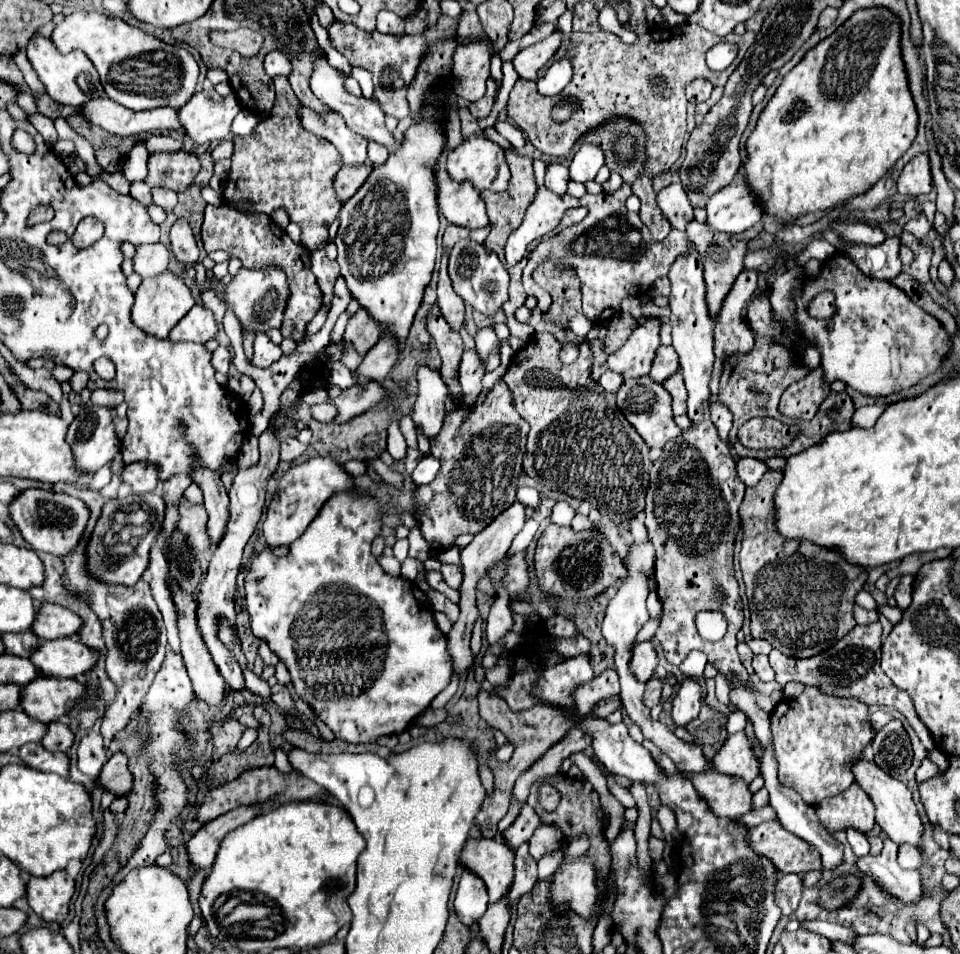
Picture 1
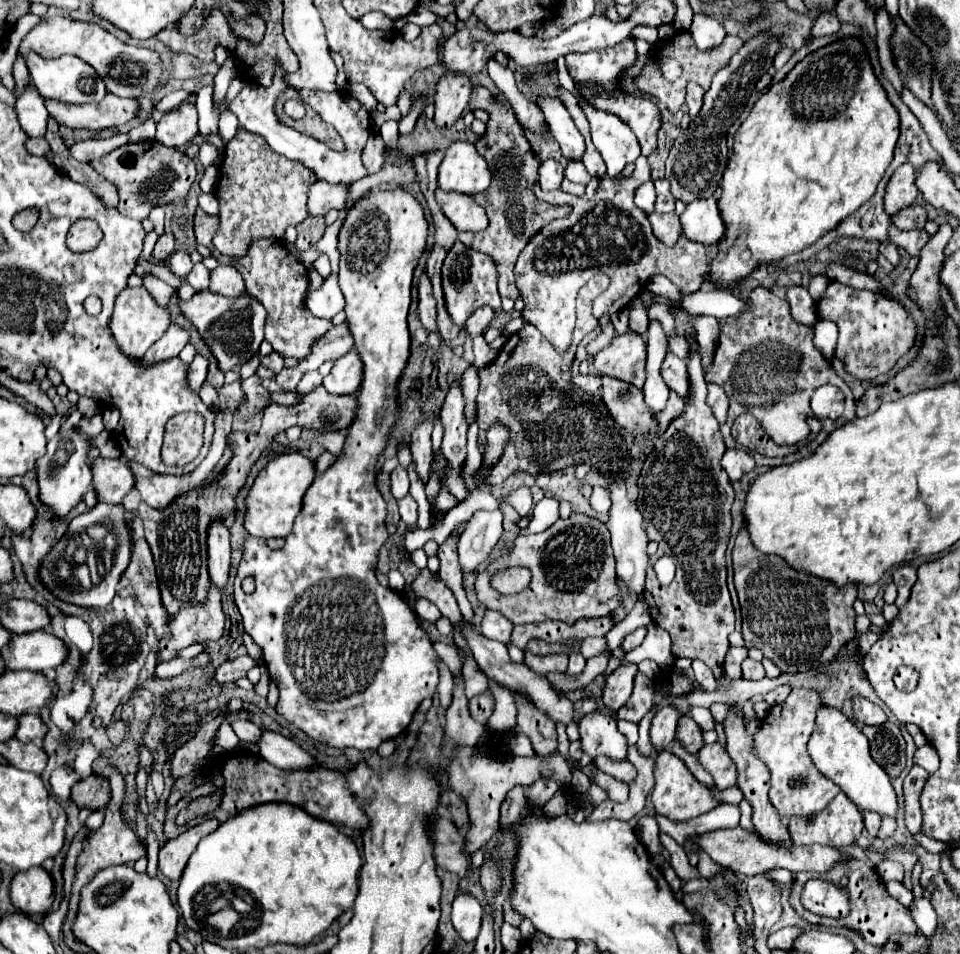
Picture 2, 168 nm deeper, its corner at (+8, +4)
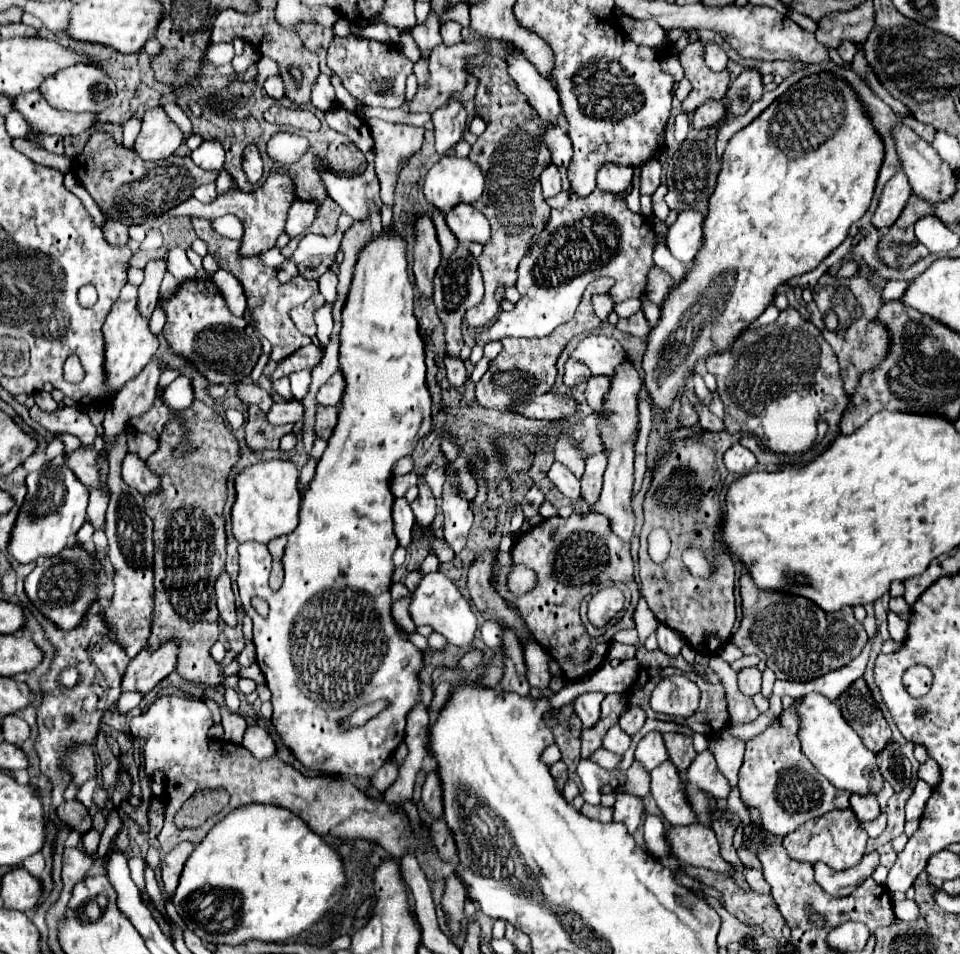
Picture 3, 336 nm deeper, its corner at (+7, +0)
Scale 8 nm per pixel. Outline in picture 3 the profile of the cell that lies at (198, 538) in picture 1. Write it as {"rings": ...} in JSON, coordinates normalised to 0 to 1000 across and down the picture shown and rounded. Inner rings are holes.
{"rings":[[[132,476],[128,480],[126,499],[132,509],[143,512],[147,518],[159,516],[159,512],[164,512],[164,499],[159,499],[159,495],[155,495],[153,486],[143,476]]]}

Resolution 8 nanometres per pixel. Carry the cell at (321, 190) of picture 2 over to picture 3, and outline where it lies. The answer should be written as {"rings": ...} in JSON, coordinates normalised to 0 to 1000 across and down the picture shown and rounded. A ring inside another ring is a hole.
{"rings":[[[307,210],[301,218],[301,224],[299,224],[299,235],[297,235],[297,245],[301,249],[307,249],[311,245],[316,245],[320,241],[320,237],[326,233],[328,229],[328,222],[330,222],[330,216],[326,212],[314,212],[314,210]]]}

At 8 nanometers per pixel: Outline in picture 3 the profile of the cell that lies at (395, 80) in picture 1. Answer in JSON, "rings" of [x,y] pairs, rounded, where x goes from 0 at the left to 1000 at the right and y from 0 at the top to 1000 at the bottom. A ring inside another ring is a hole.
{"rings":[[[370,38],[347,40],[341,52],[341,69],[353,80],[359,94],[380,111],[416,113],[422,109],[422,84],[430,75],[430,65],[424,63],[411,46],[374,42]]]}

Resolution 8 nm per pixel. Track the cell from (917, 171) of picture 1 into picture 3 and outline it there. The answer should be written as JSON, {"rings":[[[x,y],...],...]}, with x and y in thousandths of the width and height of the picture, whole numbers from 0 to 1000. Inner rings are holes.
{"rings":[[[934,180],[920,197],[918,201],[918,208],[916,208],[916,216],[909,224],[909,237],[914,241],[920,241],[920,239],[926,239],[934,226],[939,224],[939,218],[943,216],[943,210],[947,208],[947,191],[945,191],[945,184],[941,180]]]}

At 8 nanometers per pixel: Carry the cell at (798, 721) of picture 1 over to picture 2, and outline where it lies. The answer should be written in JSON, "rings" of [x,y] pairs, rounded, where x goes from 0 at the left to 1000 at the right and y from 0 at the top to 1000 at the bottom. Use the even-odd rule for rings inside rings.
{"rings":[[[825,721],[821,732],[815,738],[808,738],[800,744],[798,755],[792,765],[785,769],[785,782],[790,792],[798,799],[804,811],[802,841],[808,845],[810,853],[817,857],[823,855],[840,855],[860,847],[860,843],[875,830],[875,826],[852,809],[848,803],[840,780],[850,761],[852,744],[860,740],[854,732],[854,725],[848,721]]]}

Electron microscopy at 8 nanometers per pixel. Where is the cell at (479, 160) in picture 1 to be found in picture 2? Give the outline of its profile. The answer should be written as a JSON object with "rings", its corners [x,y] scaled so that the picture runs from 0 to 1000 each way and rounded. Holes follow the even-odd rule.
{"rings":[[[475,147],[471,153],[467,153],[463,168],[458,172],[456,178],[456,195],[460,199],[473,199],[473,201],[481,201],[481,203],[498,203],[498,201],[506,201],[508,195],[513,191],[513,180],[508,176],[508,170],[504,168],[504,164],[498,161],[496,153],[483,147]]]}

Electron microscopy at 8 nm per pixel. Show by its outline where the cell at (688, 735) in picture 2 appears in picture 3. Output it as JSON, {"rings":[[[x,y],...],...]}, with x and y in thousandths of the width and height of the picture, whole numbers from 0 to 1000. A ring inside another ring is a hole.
{"rings":[[[691,769],[691,776],[693,776],[695,788],[697,788],[697,797],[703,801],[703,805],[707,807],[707,811],[714,813],[718,801],[726,792],[726,788],[722,786],[720,771],[711,771],[711,769]]]}

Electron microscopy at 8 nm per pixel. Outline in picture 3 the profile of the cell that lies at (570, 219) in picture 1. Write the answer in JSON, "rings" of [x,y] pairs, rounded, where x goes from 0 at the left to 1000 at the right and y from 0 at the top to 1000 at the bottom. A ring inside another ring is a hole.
{"rings":[[[497,59],[497,101],[495,101],[495,122],[501,122],[507,136],[491,153],[489,168],[495,170],[505,184],[505,201],[493,216],[507,226],[511,233],[511,252],[505,256],[503,266],[497,270],[503,294],[505,310],[501,319],[484,327],[489,342],[507,342],[520,327],[520,317],[516,314],[516,304],[520,300],[536,300],[539,279],[543,270],[551,264],[557,247],[564,245],[572,231],[572,216],[564,203],[561,180],[574,172],[574,159],[566,147],[568,134],[574,132],[570,126],[561,126],[559,117],[551,105],[539,96],[539,90],[528,80],[526,65],[518,59]],[[505,65],[505,73],[499,67]]]}

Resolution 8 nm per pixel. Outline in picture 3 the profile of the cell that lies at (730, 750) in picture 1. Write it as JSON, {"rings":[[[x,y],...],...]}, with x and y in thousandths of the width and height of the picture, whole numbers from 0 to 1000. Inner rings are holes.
{"rings":[[[736,786],[726,790],[726,795],[716,805],[716,820],[747,839],[755,839],[759,834],[759,820],[749,809],[743,790]]]}

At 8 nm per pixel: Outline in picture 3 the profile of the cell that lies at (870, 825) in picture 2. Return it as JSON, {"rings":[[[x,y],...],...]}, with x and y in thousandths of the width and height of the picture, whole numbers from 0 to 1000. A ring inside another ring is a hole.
{"rings":[[[886,832],[886,849],[891,851],[893,860],[897,860],[897,862],[911,860],[916,855],[916,851],[918,851],[911,832],[903,832],[903,834]]]}

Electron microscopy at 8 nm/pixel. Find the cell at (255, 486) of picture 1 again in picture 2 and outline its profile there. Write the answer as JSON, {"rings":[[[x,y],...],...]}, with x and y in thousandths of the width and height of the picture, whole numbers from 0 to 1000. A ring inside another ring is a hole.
{"rings":[[[219,610],[217,625],[206,635],[194,635],[177,652],[179,667],[167,671],[167,692],[179,692],[185,681],[198,675],[219,675],[233,665],[231,618]]]}

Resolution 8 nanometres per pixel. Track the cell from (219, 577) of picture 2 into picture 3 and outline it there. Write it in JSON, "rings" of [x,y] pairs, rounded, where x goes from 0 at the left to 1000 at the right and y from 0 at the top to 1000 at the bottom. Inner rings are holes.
{"rings":[[[236,600],[226,608],[226,635],[228,635],[228,646],[234,650],[234,654],[245,658],[247,656],[247,637],[245,637],[241,608],[239,608]]]}

